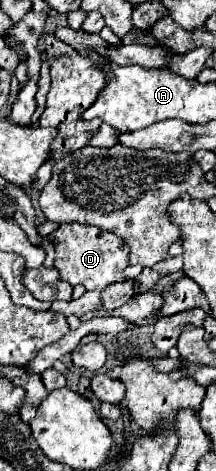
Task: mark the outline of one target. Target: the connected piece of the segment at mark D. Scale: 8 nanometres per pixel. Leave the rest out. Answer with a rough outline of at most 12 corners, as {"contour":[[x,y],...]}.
{"contour":[[72,222],[52,232],[60,280],[104,290],[126,280],[128,246]]}

